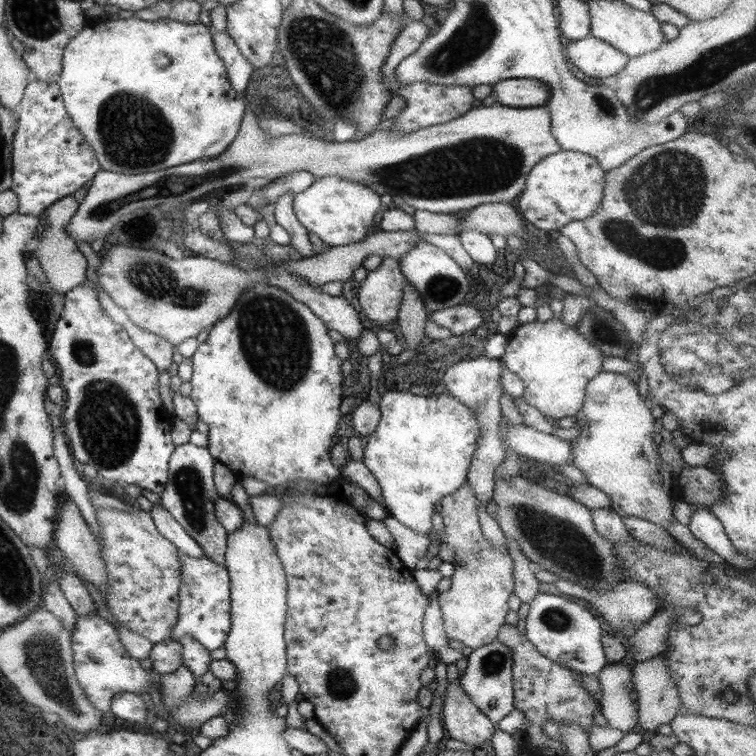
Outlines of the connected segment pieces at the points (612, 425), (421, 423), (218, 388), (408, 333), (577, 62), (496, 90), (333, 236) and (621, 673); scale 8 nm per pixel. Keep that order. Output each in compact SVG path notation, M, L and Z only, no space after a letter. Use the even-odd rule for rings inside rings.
M599 372L586 383L585 397L581 408L575 414L575 427L579 432L569 441L571 447L571 464L577 467L586 477L587 484L603 491L609 497L609 506L615 514L621 516L636 516L653 522L665 528L667 523L675 521L672 514L677 496L665 492L659 482L659 454L657 445L653 442L652 434L654 420L651 410L644 400L639 397L636 384L633 384L625 374Z
M386 391L380 396L378 406L379 424L365 438L366 444L362 446L363 465L377 481L389 516L396 518L413 533L427 535L432 529L431 515L435 512L432 510L435 502L455 492L466 482L465 474L475 450L475 438L479 436L475 413L445 391L432 398L414 396L409 391Z
M257 284L255 287L250 287L244 294L241 294L240 298L237 298L235 304L233 305L233 309L223 318L219 320L219 322L215 322L211 328L209 328L210 332L207 335L207 338L203 340L203 342L198 343L195 352L190 356L189 360L191 361L192 366L192 375L191 379L188 381L191 386L191 393L188 395L189 399L193 401L195 404L196 413L198 416L198 420L204 422L208 428L207 434L207 445L206 449L209 451L209 454L213 457L215 463L222 464L227 467L234 475L238 478L243 476L253 476L253 478L257 478L257 480L261 480L264 482L268 489L275 489L276 486L280 486L280 488L288 488L293 482L305 480L305 482L317 482L317 484L325 484L325 482L333 482L333 480L337 480L340 477L340 470L334 467L333 464L329 461L329 450L331 449L331 440L333 440L333 436L335 436L335 432L337 432L337 422L342 418L342 414L339 413L339 404L342 403L342 394L343 390L343 375L342 370L340 368L342 361L337 358L333 352L333 340L327 335L327 328L323 325L320 319L317 319L311 310L307 308L307 305L301 304L301 302L294 300L287 292L275 287L275 286L266 286L263 284Z
M407 283L402 289L402 300L399 305L396 324L399 325L401 337L404 338L406 351L417 351L423 339L427 311L419 294Z
M589 35L564 43L565 56L585 76L602 79L617 74L629 61L625 54Z
M505 79L491 85L495 103L508 107L544 106L549 98L549 87L535 79Z
M339 177L318 178L305 190L295 194L292 211L299 224L321 245L329 247L349 245L363 239L367 228L384 209L379 203L379 195L359 183Z
M626 662L609 663L596 674L598 684L601 687L600 712L607 721L607 727L627 734L637 723L637 702L631 697L633 688L633 676L631 664Z

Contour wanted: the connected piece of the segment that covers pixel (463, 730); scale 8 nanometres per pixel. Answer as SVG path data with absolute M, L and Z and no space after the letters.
M457 680L447 682L441 718L449 739L473 745L474 749L490 740L494 732L492 722L461 692Z

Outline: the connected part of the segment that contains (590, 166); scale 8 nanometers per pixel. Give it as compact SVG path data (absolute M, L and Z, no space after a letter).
M559 151L544 156L526 176L524 189L517 200L517 208L524 221L535 229L557 233L571 221L582 221L591 216L602 199L603 175L595 158L571 151Z

